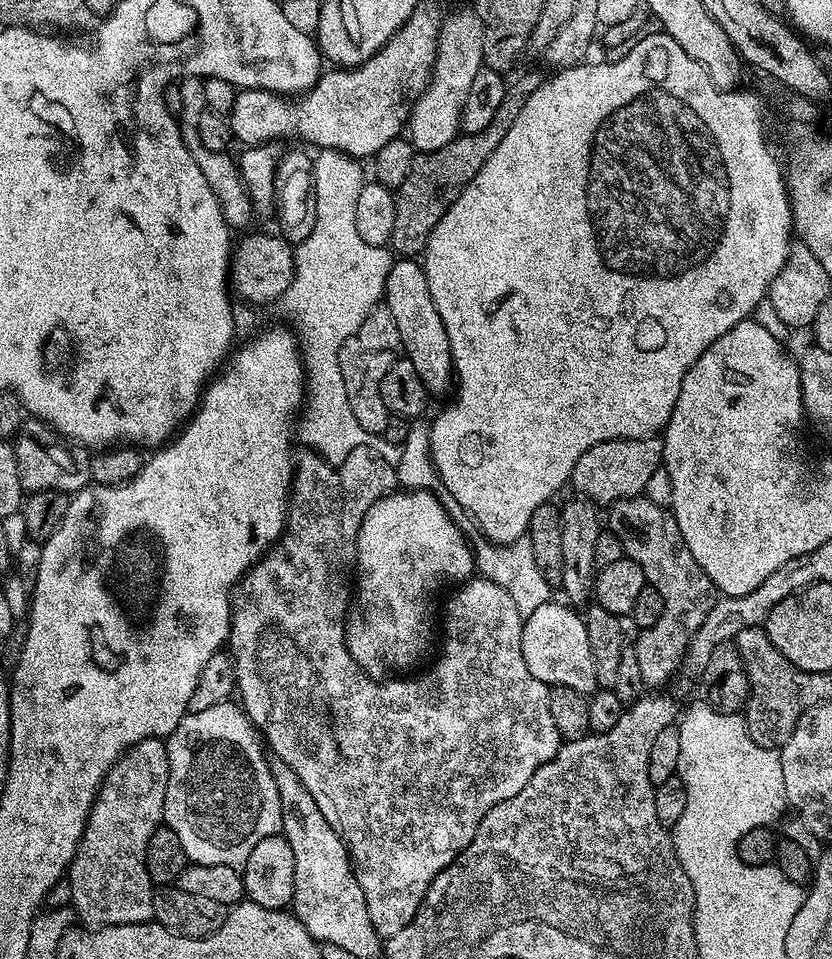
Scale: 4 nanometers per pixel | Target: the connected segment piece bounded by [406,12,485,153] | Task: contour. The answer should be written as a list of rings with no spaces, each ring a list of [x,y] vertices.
[[[456,12],[440,25],[440,41],[436,47],[436,67],[428,89],[416,100],[406,125],[417,153],[442,150],[461,135],[460,115],[478,70],[484,63],[484,21],[481,13]]]

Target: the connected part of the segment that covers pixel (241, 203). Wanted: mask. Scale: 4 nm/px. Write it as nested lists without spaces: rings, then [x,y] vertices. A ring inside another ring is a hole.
[[[186,76],[179,81],[180,93],[182,94],[182,110],[178,117],[180,132],[184,136],[186,146],[192,151],[194,162],[202,174],[206,174],[206,182],[214,190],[214,194],[220,203],[222,218],[227,222],[229,229],[244,228],[254,219],[254,211],[250,194],[244,185],[243,178],[240,176],[237,161],[229,155],[228,152],[211,152],[206,150],[200,144],[198,138],[198,118],[206,111],[206,90],[204,89],[204,80],[198,76]]]

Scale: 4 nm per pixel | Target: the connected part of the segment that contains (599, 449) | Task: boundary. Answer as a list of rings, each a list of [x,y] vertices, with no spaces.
[[[659,435],[643,436],[637,440],[602,442],[578,458],[570,484],[580,491],[577,493],[581,497],[591,500],[593,504],[610,506],[616,500],[641,495],[654,472],[662,467],[663,459],[664,441]]]

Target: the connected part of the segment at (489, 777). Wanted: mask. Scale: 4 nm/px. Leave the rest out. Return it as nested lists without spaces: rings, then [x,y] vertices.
[[[356,448],[339,467],[326,463],[315,451],[304,450],[301,456],[299,453],[294,460],[286,530],[236,585],[232,593],[232,625],[226,645],[236,667],[239,703],[248,719],[256,725],[270,752],[272,747],[271,755],[286,762],[286,766],[290,766],[290,770],[298,774],[302,786],[306,786],[314,802],[318,802],[318,810],[322,810],[326,822],[330,822],[330,826],[334,826],[334,830],[344,839],[348,846],[348,857],[352,859],[352,869],[358,878],[358,886],[362,886],[362,898],[366,898],[366,914],[370,914],[370,922],[381,938],[398,934],[402,926],[411,922],[424,900],[430,882],[434,882],[436,875],[456,860],[459,852],[470,846],[485,814],[498,806],[498,802],[514,798],[514,794],[518,794],[518,790],[522,790],[522,786],[526,786],[530,778],[534,778],[537,770],[554,758],[562,743],[558,726],[554,726],[554,717],[550,715],[549,685],[538,682],[538,678],[530,674],[526,658],[522,658],[524,617],[518,614],[514,598],[510,598],[510,594],[506,594],[506,590],[502,590],[502,586],[492,580],[469,578],[453,591],[456,593],[449,598],[448,609],[444,612],[444,645],[440,648],[440,657],[436,660],[433,672],[424,672],[421,676],[413,675],[411,678],[388,678],[381,682],[367,676],[358,662],[354,662],[346,642],[344,625],[348,623],[350,597],[354,592],[356,535],[362,526],[362,518],[366,518],[366,510],[370,510],[370,506],[374,506],[374,502],[378,502],[381,496],[393,491],[397,484],[393,461],[370,448]]]

